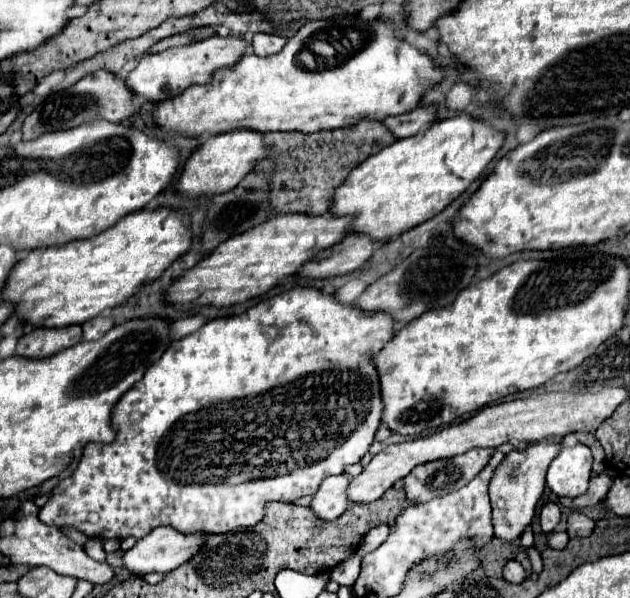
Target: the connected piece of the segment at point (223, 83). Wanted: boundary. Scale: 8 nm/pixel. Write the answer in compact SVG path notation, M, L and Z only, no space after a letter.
M382 18L362 20L362 46L348 48L348 54L346 54L348 62L342 60L338 62L338 66L308 70L298 56L322 28L324 28L324 22L312 20L304 24L278 54L266 56L266 58L260 58L256 54L244 54L234 68L218 68L212 74L210 82L190 86L176 98L158 102L154 108L154 120L164 130L176 130L188 136L212 136L216 132L222 134L226 130L236 130L236 128L254 128L262 132L334 130L334 128L358 124L360 120L384 120L388 116L410 112L422 104L422 98L430 88L438 86L444 80L444 68L434 64L434 58L430 54L418 50L416 46L400 38L396 34L394 22L388 22Z

